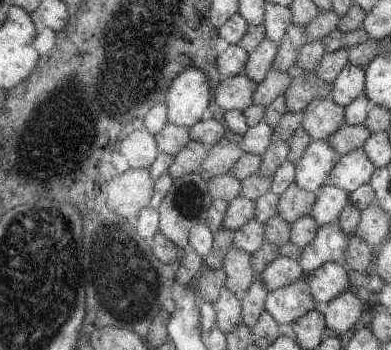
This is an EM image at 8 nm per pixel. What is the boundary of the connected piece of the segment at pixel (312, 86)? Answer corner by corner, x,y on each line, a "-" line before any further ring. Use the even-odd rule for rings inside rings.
293,65
286,72
291,78
291,83
284,93
287,112
302,111
312,99
329,97
331,84
321,81
314,70
301,71

